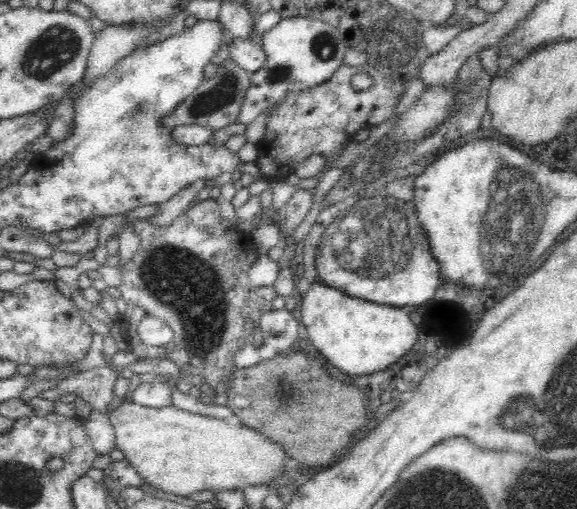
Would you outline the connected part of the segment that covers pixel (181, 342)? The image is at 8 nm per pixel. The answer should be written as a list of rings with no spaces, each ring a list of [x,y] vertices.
[[[210,198],[194,201],[168,226],[155,226],[149,218],[134,220],[132,227],[141,237],[142,243],[121,270],[124,281],[119,290],[127,302],[125,316],[131,324],[128,332],[133,345],[131,352],[138,360],[155,361],[164,356],[162,349],[143,344],[137,329],[143,318],[158,317],[173,330],[169,360],[188,375],[202,374],[210,388],[218,393],[229,393],[230,386],[222,378],[234,372],[236,353],[246,344],[258,346],[264,343],[260,320],[262,313],[271,311],[271,300],[274,300],[276,293],[275,287],[270,286],[262,292],[262,296],[254,292],[248,272],[260,254],[255,251],[250,235],[233,231],[220,216],[219,203],[220,200]]]

